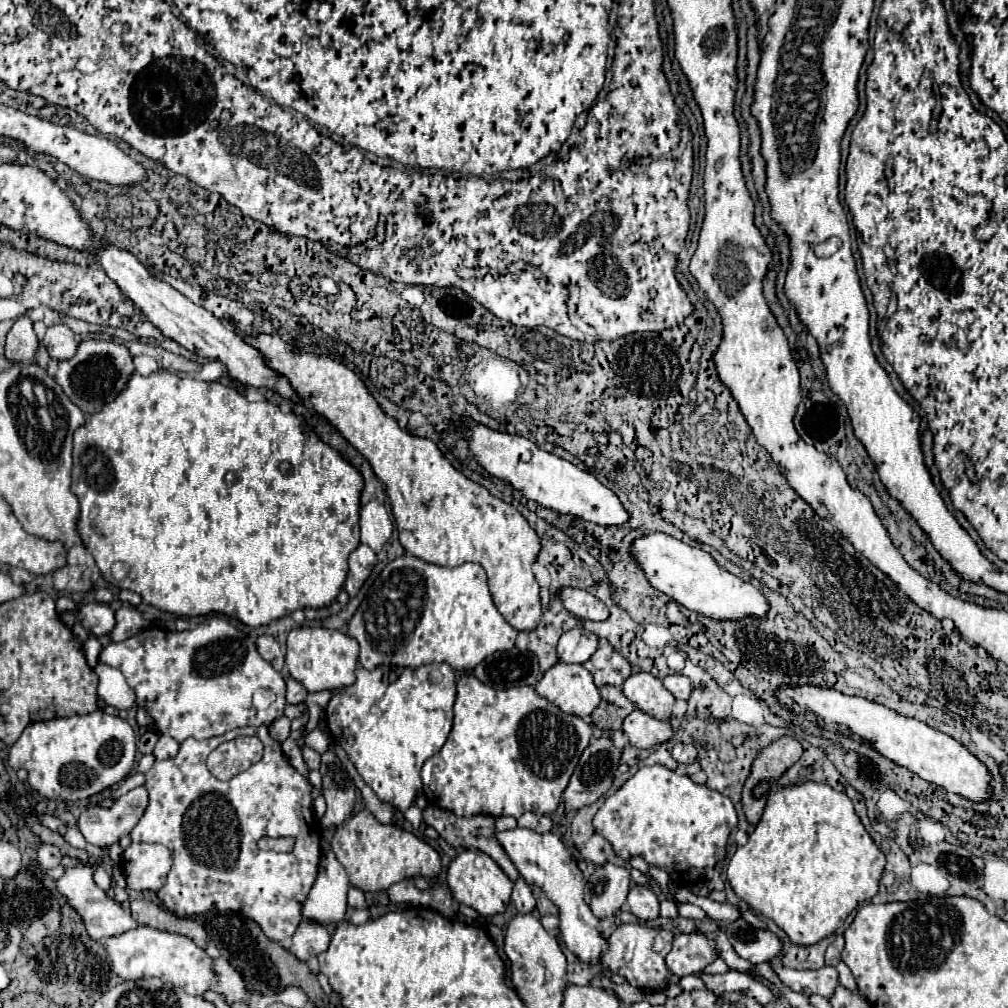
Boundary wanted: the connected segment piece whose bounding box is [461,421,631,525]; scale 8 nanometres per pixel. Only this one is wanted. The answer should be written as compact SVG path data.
M475 421L465 423L461 427L461 435L469 441L471 453L485 467L487 473L491 473L493 477L505 479L509 485L521 491L527 499L537 501L543 507L549 507L563 515L565 513L575 515L583 521L591 521L597 525L623 525L631 519L621 499L609 487L605 487L595 475L581 471L573 463L539 449L533 441L525 437L499 433Z

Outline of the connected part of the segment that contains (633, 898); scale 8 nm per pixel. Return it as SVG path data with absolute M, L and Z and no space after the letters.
M633 885L627 897L627 905L637 919L647 921L659 917L659 899L649 885Z

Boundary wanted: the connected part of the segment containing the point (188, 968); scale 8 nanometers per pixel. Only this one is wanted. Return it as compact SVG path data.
M137 927L133 931L121 933L119 937L107 939L107 953L113 963L113 973L123 981L137 981L143 977L159 977L163 983L185 989L189 995L203 995L205 991L215 991L227 1005L237 1001L247 1003L249 991L247 983L237 967L233 967L225 957L211 959L205 949L195 945L189 937L159 931L153 927Z

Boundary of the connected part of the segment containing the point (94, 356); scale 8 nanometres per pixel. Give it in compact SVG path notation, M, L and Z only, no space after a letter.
M87 339L79 343L79 349L71 359L59 363L55 381L85 415L91 415L95 413L95 409L101 409L107 401L113 401L125 389L127 377L133 373L133 369L133 359L123 343Z

